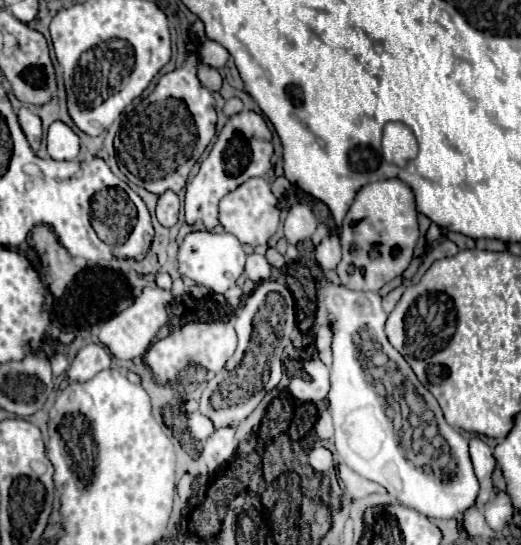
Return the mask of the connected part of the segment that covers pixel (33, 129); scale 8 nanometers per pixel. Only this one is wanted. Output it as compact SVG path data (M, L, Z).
M22 105L20 111L18 111L18 121L20 121L20 127L22 127L24 135L28 137L30 147L34 151L38 151L40 139L42 139L42 121L40 121L40 117L28 105Z

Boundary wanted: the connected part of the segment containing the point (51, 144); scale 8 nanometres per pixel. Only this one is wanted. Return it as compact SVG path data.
M56 121L50 125L48 129L48 155L56 161L68 161L68 159L74 159L78 155L78 149L80 149L80 143L78 143L78 137L76 133Z

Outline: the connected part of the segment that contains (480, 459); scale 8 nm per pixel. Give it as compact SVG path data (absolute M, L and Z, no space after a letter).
M478 437L470 439L470 459L474 465L474 471L478 473L478 479L488 479L488 483L492 483L492 473L496 469L496 457L492 453L492 449Z

